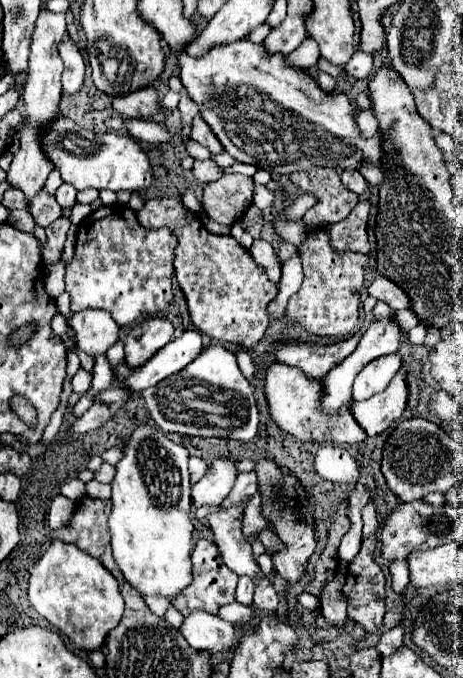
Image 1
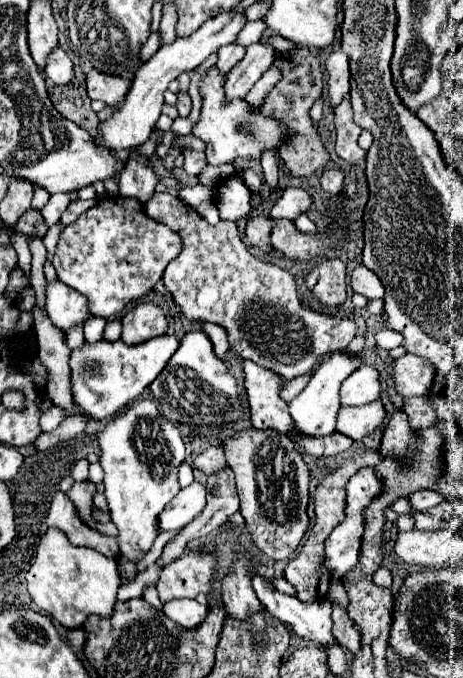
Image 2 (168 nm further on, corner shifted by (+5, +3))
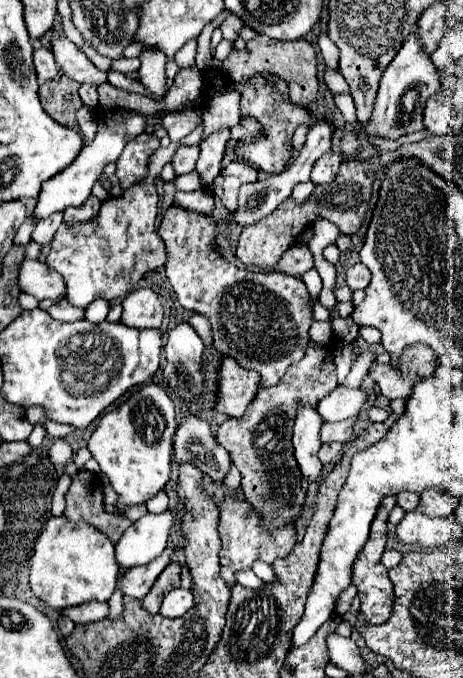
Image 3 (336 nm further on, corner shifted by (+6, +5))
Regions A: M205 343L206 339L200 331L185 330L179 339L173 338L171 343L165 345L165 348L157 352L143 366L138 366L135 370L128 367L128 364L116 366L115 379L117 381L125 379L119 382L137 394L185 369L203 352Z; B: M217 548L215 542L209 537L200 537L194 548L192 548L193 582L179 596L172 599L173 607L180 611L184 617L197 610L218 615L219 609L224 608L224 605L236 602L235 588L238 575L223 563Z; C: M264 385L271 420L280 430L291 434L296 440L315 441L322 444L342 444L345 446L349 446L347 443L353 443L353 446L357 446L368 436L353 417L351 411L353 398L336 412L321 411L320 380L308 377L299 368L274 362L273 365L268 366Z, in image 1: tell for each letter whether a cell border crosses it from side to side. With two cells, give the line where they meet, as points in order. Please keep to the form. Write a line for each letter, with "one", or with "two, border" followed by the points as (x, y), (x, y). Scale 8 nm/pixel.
A: one
B: one
C: one

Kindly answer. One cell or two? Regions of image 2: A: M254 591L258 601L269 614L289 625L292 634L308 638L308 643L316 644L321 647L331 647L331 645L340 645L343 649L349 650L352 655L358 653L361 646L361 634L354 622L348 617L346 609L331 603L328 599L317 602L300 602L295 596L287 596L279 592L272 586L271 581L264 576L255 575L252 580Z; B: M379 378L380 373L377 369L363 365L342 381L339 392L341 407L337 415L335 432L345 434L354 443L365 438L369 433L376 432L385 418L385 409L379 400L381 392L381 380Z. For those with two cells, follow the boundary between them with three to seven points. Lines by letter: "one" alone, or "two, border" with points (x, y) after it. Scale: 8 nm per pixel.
A: two, border (334, 604), (330, 620), (332, 622), (332, 633), (339, 644)
B: two, border (378, 399), (363, 405), (341, 406)

